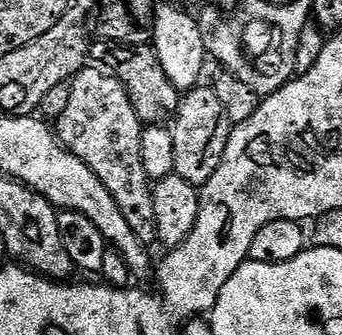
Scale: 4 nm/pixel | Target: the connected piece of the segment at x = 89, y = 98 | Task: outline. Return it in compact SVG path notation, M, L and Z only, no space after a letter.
M85 67L71 80L73 90L63 102L60 122L54 128L60 141L71 153L78 155L98 179L114 195L114 203L126 215L134 235L143 245L152 247L157 244L156 223L154 221L154 182L146 175L142 167L142 135L145 126L136 114L134 103L126 87L114 73L103 67Z

